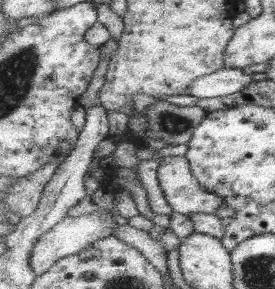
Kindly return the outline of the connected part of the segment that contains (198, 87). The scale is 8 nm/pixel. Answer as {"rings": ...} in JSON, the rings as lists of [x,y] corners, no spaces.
{"rings":[[[224,67],[198,78],[190,85],[190,94],[200,99],[226,97],[244,91],[250,83],[254,83],[252,74],[244,73],[240,67]]]}

